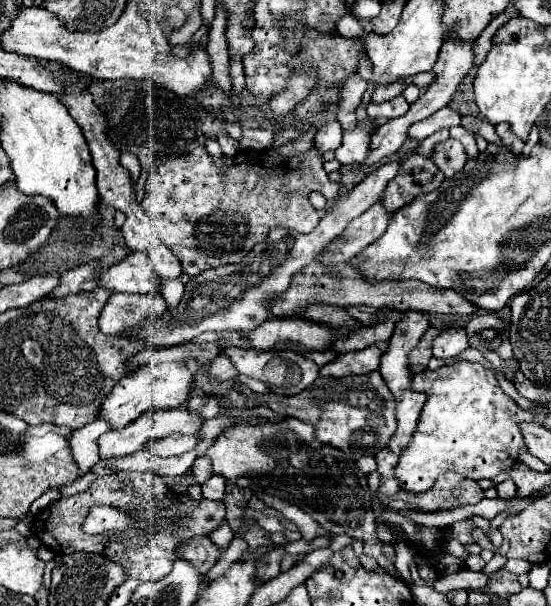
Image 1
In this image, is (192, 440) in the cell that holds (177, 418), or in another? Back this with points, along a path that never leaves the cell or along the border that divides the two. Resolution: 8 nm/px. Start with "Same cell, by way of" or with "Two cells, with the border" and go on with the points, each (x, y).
Two cells, with the border (146, 449), (148, 447), (149, 441), (161, 440), (163, 437), (168, 437), (173, 433), (180, 433), (181, 435), (200, 434)

